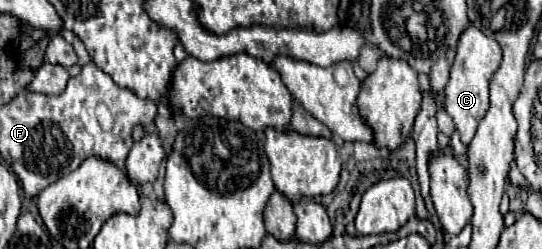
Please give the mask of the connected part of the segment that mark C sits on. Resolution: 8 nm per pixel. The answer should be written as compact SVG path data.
M470 25L458 41L458 49L456 49L456 61L450 69L450 81L444 89L446 95L446 113L454 119L454 125L460 133L460 139L464 145L468 145L476 133L476 125L484 119L484 113L488 111L490 105L490 95L488 95L488 87L490 81L494 77L494 73L498 71L502 63L502 49L496 41L492 41L490 37L486 37L480 29L476 29L474 25Z

